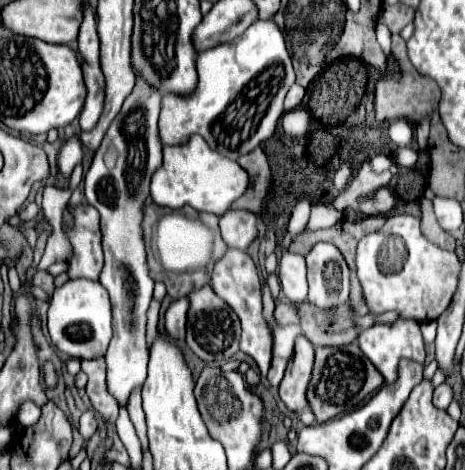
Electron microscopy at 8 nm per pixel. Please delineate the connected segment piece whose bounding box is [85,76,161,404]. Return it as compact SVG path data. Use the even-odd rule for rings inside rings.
M137 76L135 82L135 88L111 122L85 176L85 198L101 216L105 266L99 282L107 288L113 306L113 338L105 354L107 386L119 404L127 404L131 390L143 386L147 378L149 352L145 346L145 312L153 298L153 280L145 262L141 222L145 198L149 198L151 176L161 166L161 142L157 136L161 92L151 88L141 76Z

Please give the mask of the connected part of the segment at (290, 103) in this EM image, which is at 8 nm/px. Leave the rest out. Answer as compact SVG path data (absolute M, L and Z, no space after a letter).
M293 84L293 86L289 88L289 92L287 92L287 96L285 96L285 110L289 112L289 110L293 110L293 108L297 108L297 106L301 104L301 100L303 100L303 96L305 96L305 88L301 88L299 84Z

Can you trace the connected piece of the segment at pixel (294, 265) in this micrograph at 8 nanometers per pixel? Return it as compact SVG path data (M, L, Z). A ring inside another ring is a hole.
M283 252L277 266L277 276L281 290L289 302L297 304L307 298L307 278L305 278L305 258L301 254Z

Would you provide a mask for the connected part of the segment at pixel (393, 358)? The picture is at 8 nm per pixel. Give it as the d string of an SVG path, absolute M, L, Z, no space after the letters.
M397 320L393 324L369 326L369 328L359 332L357 344L359 344L361 352L373 362L373 366L383 374L385 384L395 382L399 360L409 358L409 360L415 360L419 364L423 364L423 360L425 360L425 346L421 340L421 330L419 330L419 324L413 320Z

